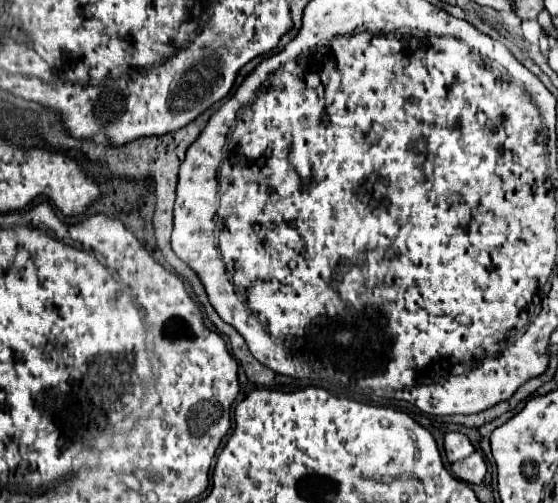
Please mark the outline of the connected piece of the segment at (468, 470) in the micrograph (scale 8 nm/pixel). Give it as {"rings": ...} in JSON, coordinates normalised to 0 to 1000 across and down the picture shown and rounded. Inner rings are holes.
{"rings":[[[848,901],[844,909],[837,909],[837,913],[823,917],[823,920],[812,920],[808,932],[812,932],[815,948],[823,948],[826,956],[844,960],[844,964],[862,960],[869,952],[869,944],[873,944],[869,917],[866,917],[866,909],[858,901]]]}

